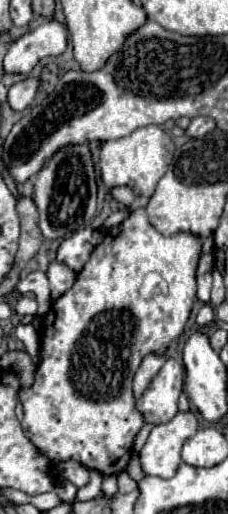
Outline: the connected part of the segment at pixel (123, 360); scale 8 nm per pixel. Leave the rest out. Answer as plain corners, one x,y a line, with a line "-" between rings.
143,208
133,210
125,222
111,228
103,242
95,246
85,268
77,274
71,290
59,296
39,324
39,364
31,388
19,388
23,406
23,432
39,452
55,466
77,460
103,476
121,474
131,458
131,446
145,424
135,408
131,390
133,374
147,354
163,354
175,342
189,318
195,302
195,270
201,256
201,240
193,234
159,234
147,220

